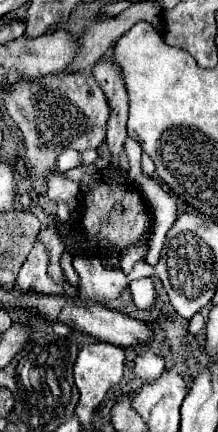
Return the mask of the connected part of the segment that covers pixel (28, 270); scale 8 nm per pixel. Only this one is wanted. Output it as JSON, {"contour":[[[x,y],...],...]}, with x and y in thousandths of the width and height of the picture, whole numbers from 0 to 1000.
{"contour":[[[165,560],[147,583],[128,588],[119,606],[92,620],[92,634],[73,644],[73,662],[101,671],[147,671],[147,676],[193,676],[193,681],[303,681],[339,685],[339,662],[266,662],[248,657],[220,634],[211,634],[211,611],[220,611],[220,579]]]}

